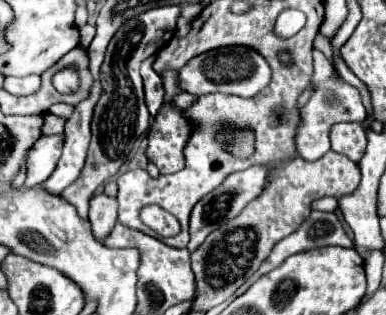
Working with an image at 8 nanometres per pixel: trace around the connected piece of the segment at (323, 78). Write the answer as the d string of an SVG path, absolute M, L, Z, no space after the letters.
M316 49L312 53L312 57L314 57L312 97L302 107L300 123L296 127L296 139L294 139L296 141L296 155L306 161L316 161L322 157L323 153L330 150L330 125L342 122L362 123L367 116L362 99L360 99L360 93L334 73L332 61L322 51L316 51Z

